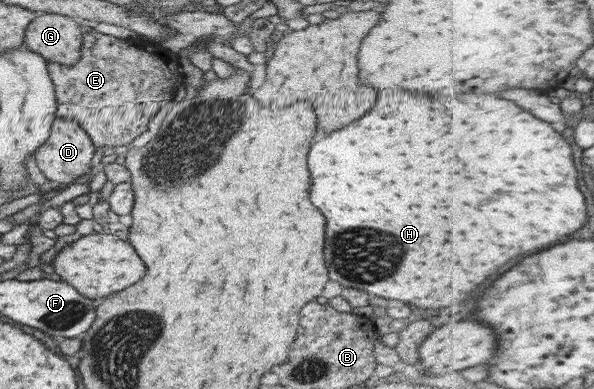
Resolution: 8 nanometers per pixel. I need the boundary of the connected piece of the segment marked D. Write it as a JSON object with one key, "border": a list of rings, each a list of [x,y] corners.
{"border":[[[55,117],[50,122],[50,134],[44,140],[44,144],[34,152],[34,159],[40,172],[52,184],[70,184],[88,172],[95,146],[75,121],[68,118],[60,120],[60,118],[62,117]]]}

